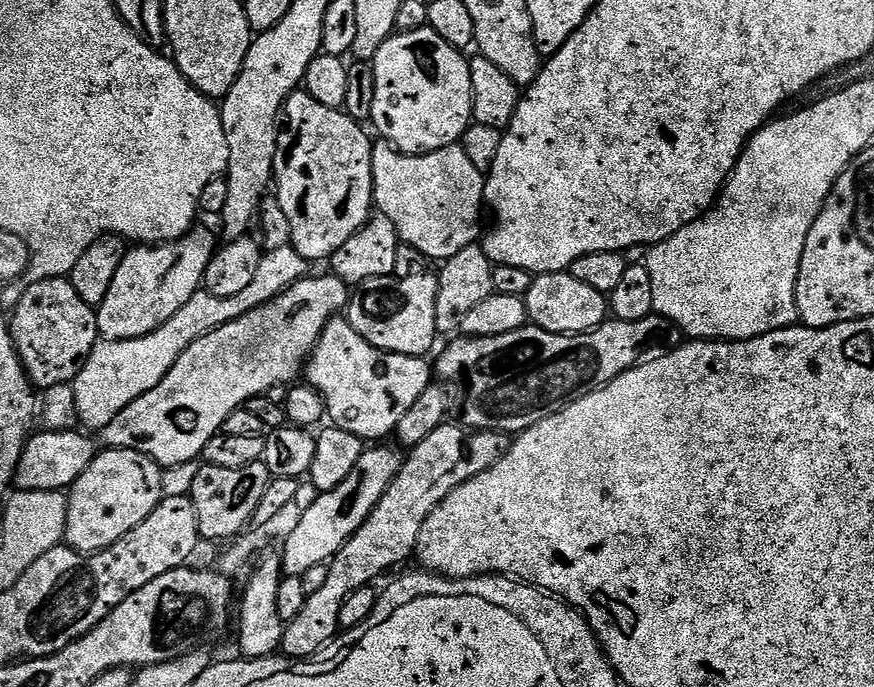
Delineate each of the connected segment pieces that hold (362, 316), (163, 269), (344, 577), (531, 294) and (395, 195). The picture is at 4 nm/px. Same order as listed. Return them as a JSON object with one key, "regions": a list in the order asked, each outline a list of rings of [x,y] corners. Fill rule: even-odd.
{"regions":[[[[393,274],[374,278],[359,285],[351,293],[346,319],[366,342],[396,356],[427,357],[432,343],[438,340],[434,322],[434,306],[438,302],[438,279],[432,276],[400,276]]],[[[198,224],[182,238],[170,243],[129,249],[106,298],[97,307],[96,325],[100,336],[110,341],[126,341],[144,337],[160,328],[201,289],[206,266],[217,247],[218,238],[216,240],[210,229]]],[[[446,422],[442,426],[438,426],[438,430],[434,430],[434,434],[430,434],[430,438],[418,442],[418,446],[407,453],[404,464],[398,470],[394,482],[390,482],[386,494],[382,494],[382,502],[378,502],[378,506],[374,506],[370,518],[366,518],[366,522],[362,522],[362,526],[350,537],[346,546],[342,546],[342,550],[338,550],[336,557],[327,565],[328,573],[325,574],[324,581],[321,582],[320,588],[313,587],[309,591],[306,606],[302,606],[298,618],[287,621],[282,645],[283,655],[294,660],[310,660],[323,648],[327,648],[341,631],[338,614],[342,614],[342,602],[346,602],[346,598],[350,598],[350,594],[375,585],[377,583],[375,580],[387,568],[396,568],[399,564],[406,563],[408,559],[411,561],[416,551],[418,534],[422,534],[422,522],[426,522],[426,518],[430,518],[433,510],[453,490],[462,486],[462,482],[470,482],[470,478],[482,474],[487,468],[497,464],[508,452],[510,440],[505,433],[473,430],[461,426],[459,423],[456,423],[457,425],[452,423]]],[[[571,271],[539,273],[524,296],[524,305],[529,321],[535,327],[563,336],[594,330],[610,316],[609,297],[594,290],[594,286],[586,286],[586,282],[578,282],[578,278],[574,278]]],[[[376,142],[372,145],[372,198],[379,215],[394,222],[394,230],[398,230],[401,245],[408,247],[409,244],[414,251],[421,252],[422,255],[429,256],[437,262],[454,258],[458,250],[466,250],[466,246],[481,239],[480,215],[483,217],[486,212],[485,179],[485,173],[479,172],[470,163],[470,157],[460,144],[451,144],[442,150],[417,156],[400,152],[387,142]]]]}

